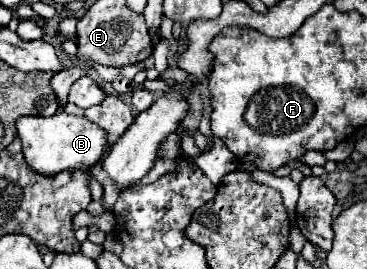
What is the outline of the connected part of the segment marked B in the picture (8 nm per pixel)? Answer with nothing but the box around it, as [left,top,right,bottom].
[16,110,108,176]

